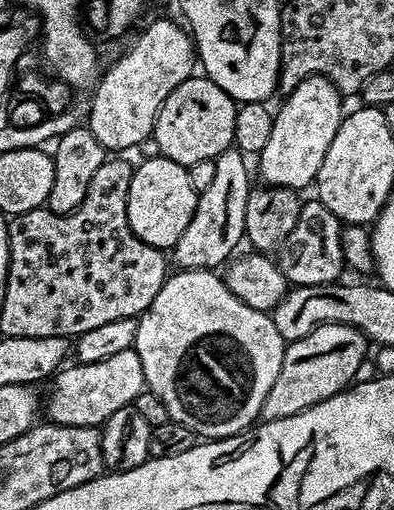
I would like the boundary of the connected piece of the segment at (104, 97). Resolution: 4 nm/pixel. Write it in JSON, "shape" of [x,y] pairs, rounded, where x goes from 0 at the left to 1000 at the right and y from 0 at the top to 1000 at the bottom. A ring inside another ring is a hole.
{"shape":[[[398,35],[348,75],[348,84],[279,133],[254,147],[241,175],[234,178],[236,202],[226,208],[226,257],[261,282],[272,298],[317,298],[355,278],[378,278],[393,235],[404,227],[404,212],[414,212],[414,196],[464,165],[464,157],[495,145],[495,84],[482,61],[457,41],[437,43],[429,35]]]}

